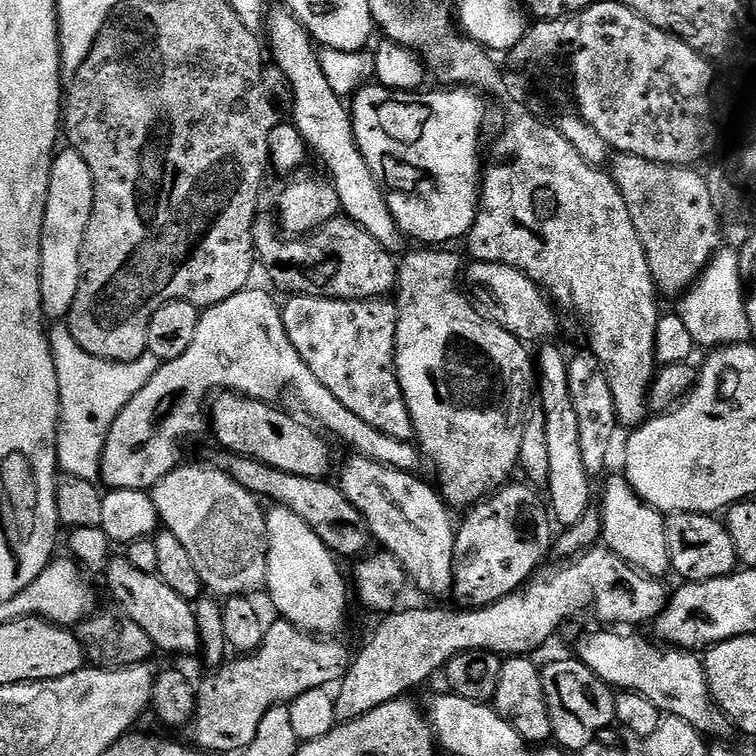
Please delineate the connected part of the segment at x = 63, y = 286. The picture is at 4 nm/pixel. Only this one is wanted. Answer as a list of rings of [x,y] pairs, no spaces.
[[[71,146],[57,151],[52,159],[50,170],[50,194],[46,198],[46,218],[42,230],[42,246],[40,247],[40,289],[42,290],[42,306],[44,315],[49,321],[60,322],[67,317],[74,306],[74,298],[78,298],[78,286],[82,278],[80,251],[86,238],[86,226],[90,226],[90,218],[94,210],[94,174],[90,174],[90,166],[86,166],[86,158],[78,154]]]

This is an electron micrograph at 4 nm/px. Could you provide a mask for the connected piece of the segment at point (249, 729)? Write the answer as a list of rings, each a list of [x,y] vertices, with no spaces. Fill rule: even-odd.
[[[279,619],[276,624],[265,627],[264,637],[262,638],[262,646],[258,646],[256,652],[249,652],[241,655],[239,658],[232,658],[215,669],[204,681],[199,681],[198,691],[196,694],[196,717],[192,719],[190,725],[190,733],[194,739],[195,747],[203,748],[205,753],[212,754],[212,752],[236,752],[236,754],[243,753],[246,746],[250,746],[250,742],[254,742],[254,734],[258,734],[258,725],[262,723],[262,718],[266,718],[266,710],[271,708],[279,708],[287,705],[294,698],[298,698],[298,694],[306,694],[306,690],[314,690],[315,688],[328,688],[335,685],[337,682],[344,679],[344,675],[348,673],[348,665],[352,663],[353,653],[348,653],[348,648],[344,644],[339,644],[336,638],[321,638],[319,635],[311,632],[303,632],[298,626],[294,626],[286,619]]]

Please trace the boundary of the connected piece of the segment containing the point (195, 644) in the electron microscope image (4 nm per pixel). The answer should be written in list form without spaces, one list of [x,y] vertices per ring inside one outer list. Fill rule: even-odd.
[[[126,558],[109,560],[106,569],[108,588],[117,600],[119,611],[129,616],[146,634],[150,634],[153,645],[164,652],[177,652],[188,656],[200,652],[200,631],[196,621],[196,609],[182,594],[174,594],[166,582],[162,582],[155,572],[138,570]],[[120,603],[120,604],[119,604]]]

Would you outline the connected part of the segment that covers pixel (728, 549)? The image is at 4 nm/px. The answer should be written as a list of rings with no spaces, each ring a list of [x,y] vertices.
[[[670,512],[666,516],[666,538],[670,546],[670,558],[672,559],[672,572],[680,575],[684,582],[694,580],[709,580],[710,578],[722,578],[737,571],[736,547],[734,538],[730,538],[727,523],[723,519],[707,512]]]

